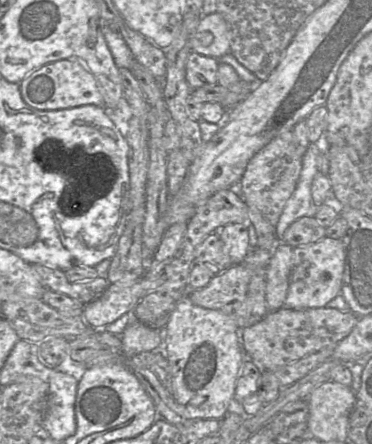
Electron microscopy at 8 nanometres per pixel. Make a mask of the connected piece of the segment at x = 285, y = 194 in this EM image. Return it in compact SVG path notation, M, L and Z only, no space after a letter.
M293 130L286 131L275 137L252 157L239 182L238 191L247 206L257 208L274 228L297 186L302 170L302 158Z

